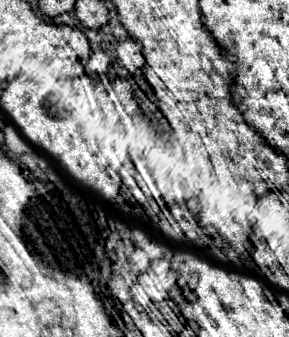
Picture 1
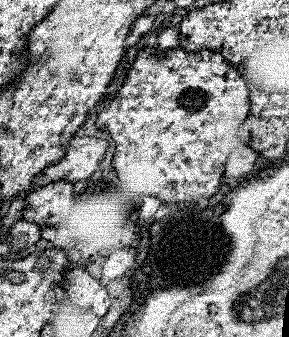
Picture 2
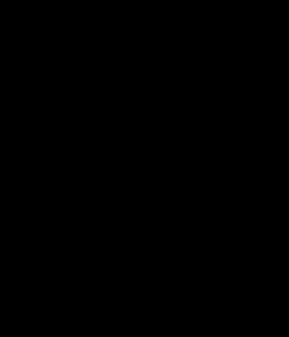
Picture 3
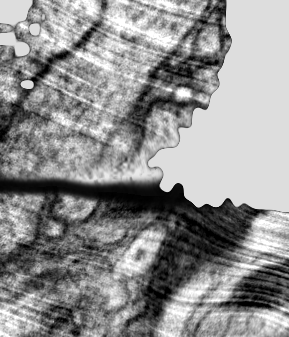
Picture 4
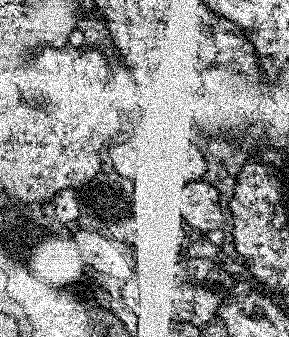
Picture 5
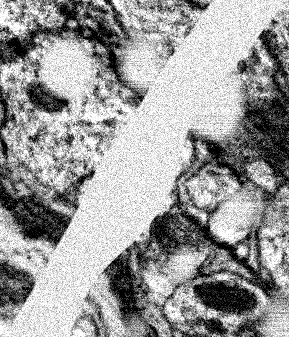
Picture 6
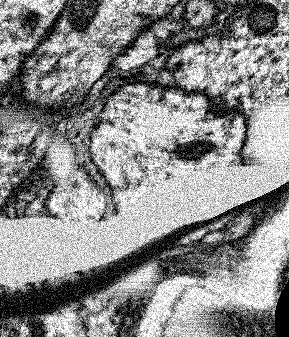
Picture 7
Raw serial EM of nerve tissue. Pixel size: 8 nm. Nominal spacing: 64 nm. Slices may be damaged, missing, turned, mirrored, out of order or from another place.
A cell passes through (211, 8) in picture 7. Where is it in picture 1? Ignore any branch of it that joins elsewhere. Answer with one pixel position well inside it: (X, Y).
(90, 9)

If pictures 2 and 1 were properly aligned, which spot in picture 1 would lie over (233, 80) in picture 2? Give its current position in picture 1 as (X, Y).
(16, 86)

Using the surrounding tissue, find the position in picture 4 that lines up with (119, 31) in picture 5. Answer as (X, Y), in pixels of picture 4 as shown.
(134, 86)

